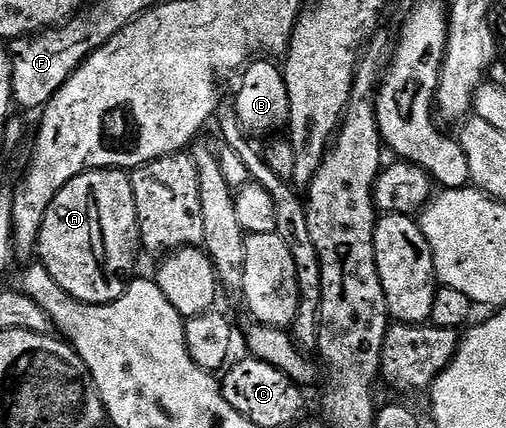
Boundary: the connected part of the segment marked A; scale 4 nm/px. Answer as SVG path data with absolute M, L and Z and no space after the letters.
M116 169L84 171L79 177L67 181L51 201L37 238L36 254L47 273L55 277L59 289L66 291L72 299L84 303L113 303L123 294L127 284L113 279L113 287L109 287L109 283L105 283L105 271L101 271L101 263L97 263L101 255L93 255L97 247L93 247L89 239L101 239L101 235L97 235L97 219L101 219L97 207L101 207L101 203L97 203L93 195L117 195L117 239L140 240L129 175Z

